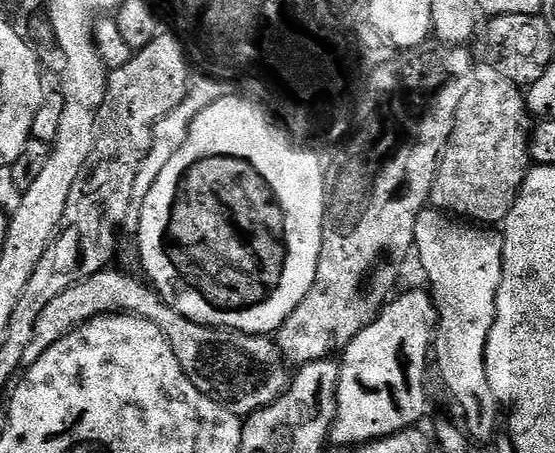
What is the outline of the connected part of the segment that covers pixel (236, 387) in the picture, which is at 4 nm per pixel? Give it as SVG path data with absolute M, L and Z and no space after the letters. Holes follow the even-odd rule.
M107 268L92 276L79 280L72 288L64 288L60 296L40 312L36 320L36 329L32 332L32 341L24 352L23 367L29 368L52 348L64 336L73 330L91 322L93 318L102 318L105 314L134 314L148 320L160 328L160 332L172 344L180 368L212 400L216 400L233 414L249 416L260 408L275 402L286 391L292 377L287 363L273 337L264 334L245 334L239 330L223 330L216 326L205 326L185 318L167 304L153 285L145 281L137 282L129 278L122 270ZM146 285L146 286L145 286Z

